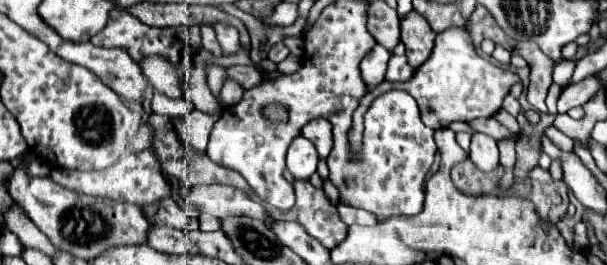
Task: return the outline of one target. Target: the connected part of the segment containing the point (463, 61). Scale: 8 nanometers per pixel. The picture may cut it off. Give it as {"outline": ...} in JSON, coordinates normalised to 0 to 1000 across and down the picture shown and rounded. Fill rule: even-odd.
{"outline":[[[740,102],[740,117],[727,117],[717,147],[717,185],[710,215],[684,268],[684,283],[667,313],[641,313],[631,306],[624,328],[608,343],[595,366],[591,404],[585,411],[582,479],[575,494],[575,547],[578,577],[595,570],[600,449],[598,426],[611,396],[611,381],[641,343],[641,336],[661,336],[680,358],[694,411],[694,449],[710,487],[736,479],[743,457],[773,457],[786,442],[802,442],[822,419],[829,366],[839,351],[839,328],[855,306],[855,291],[835,260],[825,260],[812,245],[806,223],[796,223],[786,208],[779,155],[773,147],[773,102]]]}

